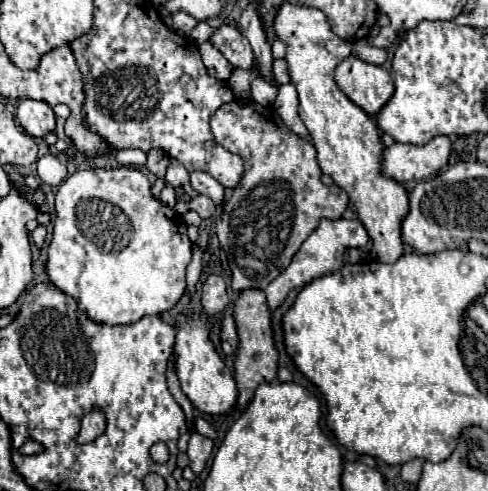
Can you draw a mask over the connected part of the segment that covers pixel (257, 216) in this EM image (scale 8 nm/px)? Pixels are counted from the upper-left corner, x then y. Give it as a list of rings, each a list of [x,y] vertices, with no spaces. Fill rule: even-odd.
[[[225,103],[211,117],[211,131],[225,149],[239,155],[245,163],[243,179],[225,201],[223,213],[215,223],[233,273],[231,289],[235,295],[245,289],[263,291],[289,267],[293,255],[319,227],[321,219],[341,219],[349,197],[337,185],[323,185],[315,147],[287,129],[273,107]]]

